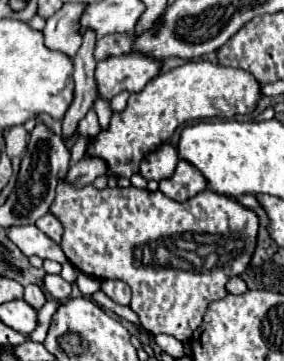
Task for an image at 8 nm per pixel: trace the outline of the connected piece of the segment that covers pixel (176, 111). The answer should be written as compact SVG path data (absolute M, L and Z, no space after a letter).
M189 61L167 73L153 77L143 91L131 93L127 109L123 113L113 113L111 129L101 131L99 137L89 143L87 155L103 157L109 165L109 173L119 177L131 177L139 173L139 163L145 155L167 143L175 129L193 119L223 117L233 119L237 115L253 113L261 99L261 83L243 69L215 65L211 61Z

